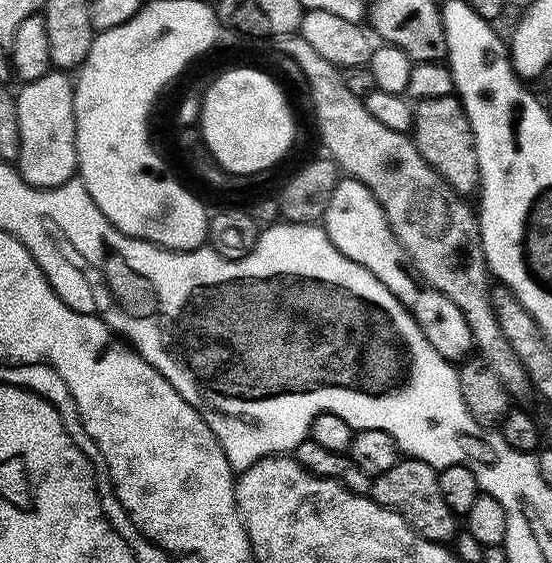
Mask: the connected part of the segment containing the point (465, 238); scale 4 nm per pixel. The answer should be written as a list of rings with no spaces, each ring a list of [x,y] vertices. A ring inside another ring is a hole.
[[[287,36],[277,39],[276,46],[290,54],[310,89],[318,130],[326,145],[325,153],[349,177],[370,189],[374,199],[382,205],[396,240],[404,252],[408,252],[420,276],[460,308],[464,320],[468,320],[468,332],[472,332],[477,357],[496,372],[511,399],[531,397],[528,372],[524,372],[520,356],[512,352],[504,332],[500,332],[500,320],[496,320],[496,312],[490,303],[492,278],[486,268],[486,257],[482,255],[482,234],[478,231],[475,207],[470,207],[466,203],[469,201],[454,191],[426,162],[410,134],[392,132],[392,128],[384,128],[380,120],[375,120],[368,113],[365,101],[348,92],[348,84],[344,84],[339,67],[328,64],[324,56],[308,45],[308,40]]]

